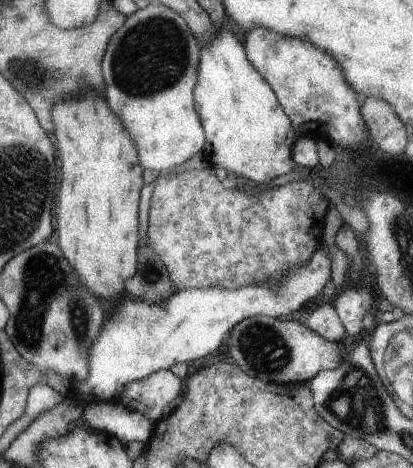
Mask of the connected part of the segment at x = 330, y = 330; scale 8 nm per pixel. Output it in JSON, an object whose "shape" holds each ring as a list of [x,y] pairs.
{"shape":[[[332,304],[317,305],[305,319],[305,322],[313,332],[317,332],[319,336],[323,336],[332,343],[341,342],[342,337],[345,337],[344,327],[342,327]]]}

